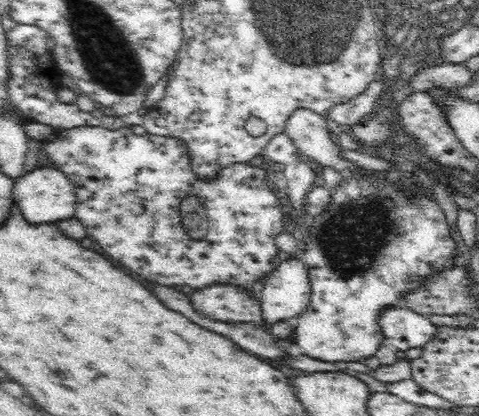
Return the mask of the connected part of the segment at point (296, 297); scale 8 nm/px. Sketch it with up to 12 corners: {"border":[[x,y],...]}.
{"border":[[301,259],[266,274],[258,299],[264,324],[306,309],[310,286]]}

